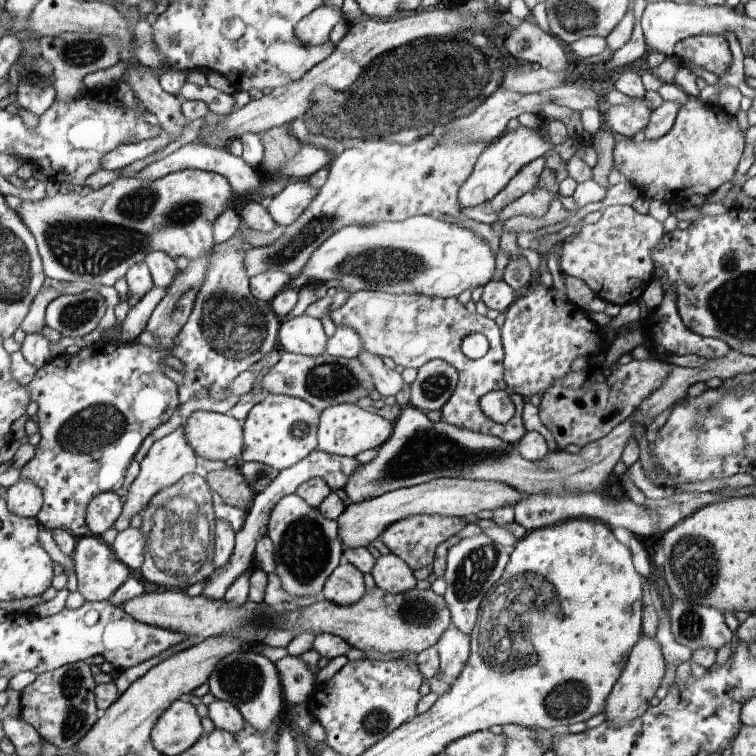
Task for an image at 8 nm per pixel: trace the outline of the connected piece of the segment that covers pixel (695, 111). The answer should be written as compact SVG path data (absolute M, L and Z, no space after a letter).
M690 97L689 101L681 106L673 128L665 136L652 141L645 139L640 143L634 142L633 138L617 137L614 165L622 174L622 178L634 182L645 197L664 202L686 200L693 194L708 197L722 184L735 178L745 146L745 135L734 116L725 113L718 105L703 104L700 98Z

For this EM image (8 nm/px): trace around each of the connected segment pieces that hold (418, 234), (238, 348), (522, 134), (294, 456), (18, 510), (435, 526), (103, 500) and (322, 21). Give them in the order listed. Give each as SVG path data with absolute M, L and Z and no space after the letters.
M417 215L403 222L379 222L377 224L354 224L341 227L332 234L308 260L301 274L293 276L286 288L302 288L304 285L318 286L330 280L338 280L340 286L350 294L362 290L386 290L388 293L428 294L430 297L446 299L458 297L464 290L473 291L492 281L495 272L495 255L488 242L474 236L470 230L459 228L429 215Z
M234 234L226 243L215 244L215 250L209 259L209 266L202 284L201 292L196 298L192 313L182 331L177 336L177 343L171 348L171 356L184 364L184 378L180 384L180 405L197 399L225 399L229 389L241 373L248 372L256 364L278 347L279 326L282 320L271 308L270 302L256 299L250 288L250 276L244 269L244 252L249 249L240 237Z
M520 126L515 132L504 132L479 155L474 172L459 194L459 204L462 208L474 207L492 200L526 164L544 156L552 146L536 129Z
M270 393L250 410L243 421L245 450L239 460L263 463L278 471L288 469L314 452L316 428L319 428L318 409L312 408L300 397Z
M22 478L8 488L5 499L11 512L20 517L39 517L45 502L39 486Z
M413 515L389 525L380 534L378 540L384 543L391 554L398 555L399 558L410 564L412 571L416 571L433 564L438 546L458 534L465 525L463 521L455 517Z
M114 491L98 494L87 507L87 526L94 536L101 536L123 515L120 498Z
M324 4L295 27L296 39L308 47L324 45L329 42L331 31L342 19L344 16L340 9Z

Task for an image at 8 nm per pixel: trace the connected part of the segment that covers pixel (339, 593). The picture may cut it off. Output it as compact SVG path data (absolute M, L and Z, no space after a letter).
M343 558L341 564L327 579L322 596L338 605L352 605L366 593L363 572Z

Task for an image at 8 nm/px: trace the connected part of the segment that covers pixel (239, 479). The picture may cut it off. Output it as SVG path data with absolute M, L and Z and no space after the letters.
M239 466L210 471L204 478L225 504L244 512L251 508L255 494L246 483Z

